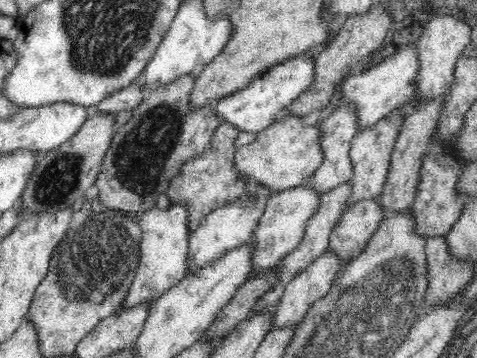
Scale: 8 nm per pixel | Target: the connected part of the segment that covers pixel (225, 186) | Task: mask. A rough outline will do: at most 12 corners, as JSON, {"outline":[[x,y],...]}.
{"outline":[[222,121],[167,194],[190,232],[246,190],[234,161],[239,132]]}

